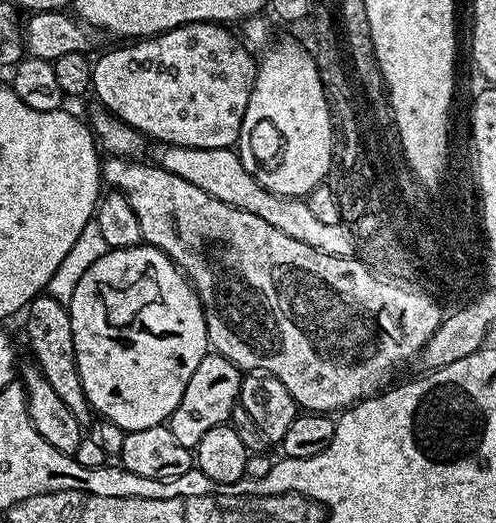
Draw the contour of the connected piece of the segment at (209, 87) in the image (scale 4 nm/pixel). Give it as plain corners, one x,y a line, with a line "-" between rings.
184,23
162,35
141,37
130,47
117,47
106,55
98,54
92,64
91,91
117,119
140,131
145,137
154,135
158,144
194,147
199,150
232,148
236,144
247,101
255,85
258,60
254,52
241,42
236,30
220,23

